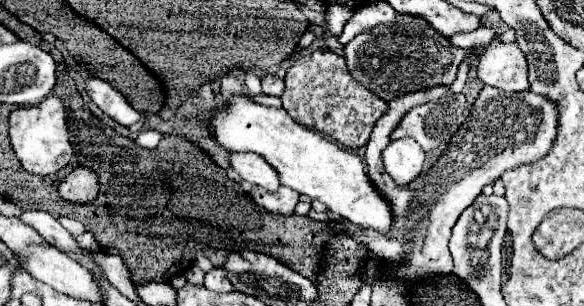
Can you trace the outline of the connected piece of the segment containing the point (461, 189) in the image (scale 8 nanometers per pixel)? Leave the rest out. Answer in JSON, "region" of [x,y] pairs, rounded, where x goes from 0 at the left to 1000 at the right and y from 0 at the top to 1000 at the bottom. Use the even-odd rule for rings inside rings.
{"region":[[[745,281],[666,327],[666,359],[640,408],[625,500],[628,575],[635,575],[642,614],[649,614],[649,627],[670,654],[676,732],[670,732],[663,758],[628,758],[628,745],[598,732],[598,719],[570,725],[570,752],[577,765],[601,771],[608,791],[625,797],[659,876],[673,869],[676,908],[690,915],[697,935],[711,935],[741,902],[772,895],[776,856],[765,797],[786,699],[824,634],[827,608],[848,595],[865,556],[930,516],[954,444],[957,366],[943,327],[906,294],[872,307],[830,281],[807,353],[807,379],[800,379],[800,392],[786,412],[786,431],[779,431],[779,444],[769,458],[765,490],[748,516],[748,529],[741,529],[735,556],[724,556],[704,601],[673,601],[652,542],[652,497],[670,464],[670,431],[700,353],[748,327],[762,314],[765,294],[769,281]]]}

